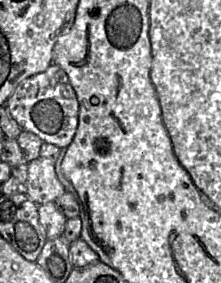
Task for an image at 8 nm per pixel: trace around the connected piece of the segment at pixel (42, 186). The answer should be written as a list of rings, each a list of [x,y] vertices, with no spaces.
[[[39,157],[28,163],[28,179],[23,191],[39,206],[55,201],[65,189],[56,175],[54,163]]]

